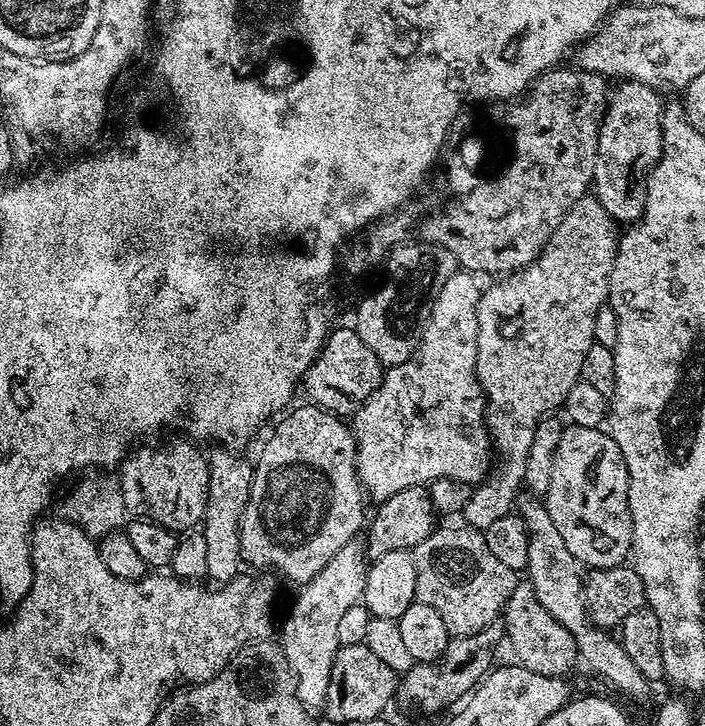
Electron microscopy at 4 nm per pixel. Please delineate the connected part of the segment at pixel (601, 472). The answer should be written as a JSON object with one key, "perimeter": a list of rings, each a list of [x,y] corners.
{"perimeter":[[[565,427],[558,450],[554,454],[554,474],[550,474],[550,490],[546,497],[548,513],[558,526],[558,534],[581,565],[593,568],[615,568],[629,559],[632,550],[632,519],[628,505],[628,471],[622,450],[607,431],[600,428]]]}

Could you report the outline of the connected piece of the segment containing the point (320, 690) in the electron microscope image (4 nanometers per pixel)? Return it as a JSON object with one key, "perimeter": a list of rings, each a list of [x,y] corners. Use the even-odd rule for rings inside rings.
{"perimeter":[[[363,539],[346,542],[308,584],[299,589],[296,601],[284,620],[278,643],[284,650],[293,674],[296,676],[298,698],[309,710],[320,710],[324,706],[324,695],[330,682],[330,670],[334,666],[336,651],[342,645],[338,642],[338,621],[350,610],[350,606],[361,603],[364,598],[366,574],[370,557]]]}

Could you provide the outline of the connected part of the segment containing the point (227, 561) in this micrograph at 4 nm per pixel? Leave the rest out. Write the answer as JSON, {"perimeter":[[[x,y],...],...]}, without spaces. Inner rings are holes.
{"perimeter":[[[216,448],[207,457],[208,486],[204,519],[200,523],[200,531],[206,541],[205,579],[213,587],[224,587],[239,575],[242,561],[240,559],[240,520],[241,512],[249,500],[249,486],[252,481],[253,465],[228,448]]]}

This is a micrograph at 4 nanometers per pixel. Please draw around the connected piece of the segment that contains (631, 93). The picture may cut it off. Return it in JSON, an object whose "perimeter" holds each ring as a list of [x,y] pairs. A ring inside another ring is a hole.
{"perimeter":[[[621,79],[620,84],[611,89],[608,108],[604,111],[602,126],[598,134],[598,154],[592,175],[592,188],[598,202],[602,202],[602,210],[610,214],[610,218],[621,225],[628,226],[640,219],[644,213],[644,195],[648,189],[648,175],[660,161],[662,154],[662,118],[664,104],[660,100],[661,93],[655,88],[648,88],[636,80]]]}

